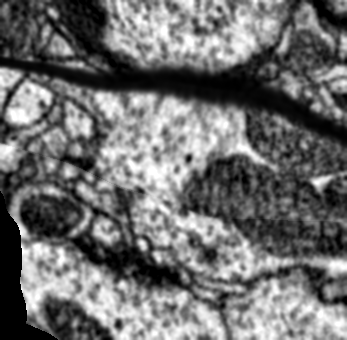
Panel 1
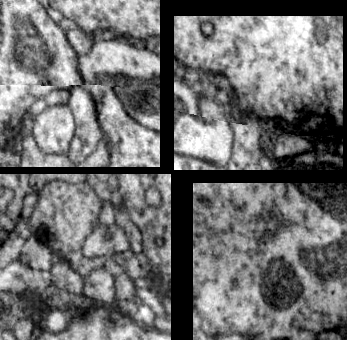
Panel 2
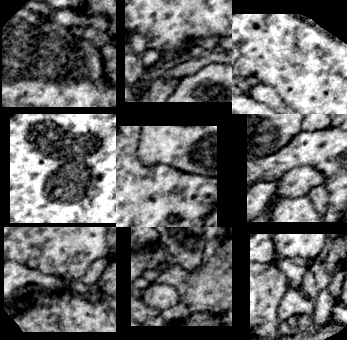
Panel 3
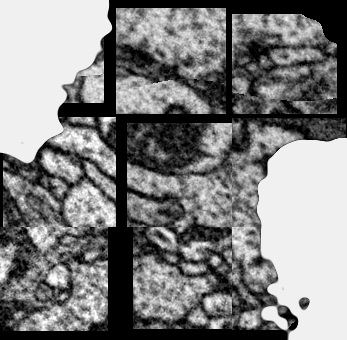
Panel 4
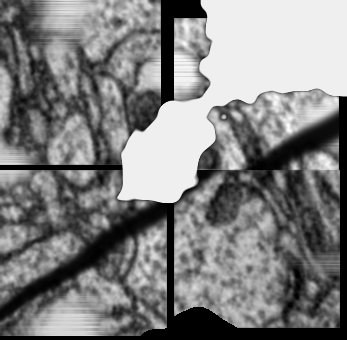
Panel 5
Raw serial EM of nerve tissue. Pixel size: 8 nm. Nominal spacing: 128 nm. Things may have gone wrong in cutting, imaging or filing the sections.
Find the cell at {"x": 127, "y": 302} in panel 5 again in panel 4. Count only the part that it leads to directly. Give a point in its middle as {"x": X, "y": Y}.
{"x": 221, "y": 303}

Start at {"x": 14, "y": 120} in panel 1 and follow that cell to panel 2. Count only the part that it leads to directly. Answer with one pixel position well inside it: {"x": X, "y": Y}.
{"x": 54, "y": 128}

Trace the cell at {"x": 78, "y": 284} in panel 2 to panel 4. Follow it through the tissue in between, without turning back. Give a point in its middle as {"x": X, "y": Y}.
{"x": 197, "y": 317}

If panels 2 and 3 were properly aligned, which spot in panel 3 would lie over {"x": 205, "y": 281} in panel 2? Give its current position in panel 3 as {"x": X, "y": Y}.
{"x": 108, "y": 232}

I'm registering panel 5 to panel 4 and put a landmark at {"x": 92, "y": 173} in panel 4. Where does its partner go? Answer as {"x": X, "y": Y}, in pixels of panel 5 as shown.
{"x": 91, "y": 118}

